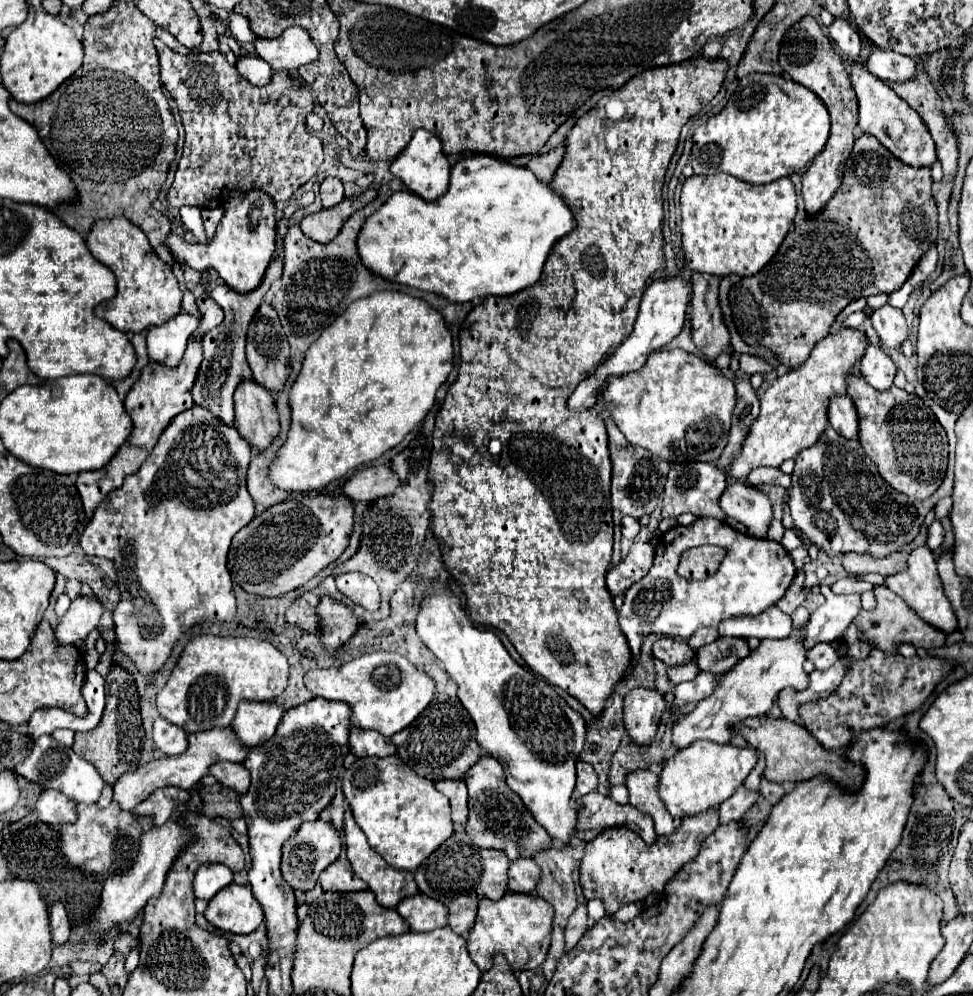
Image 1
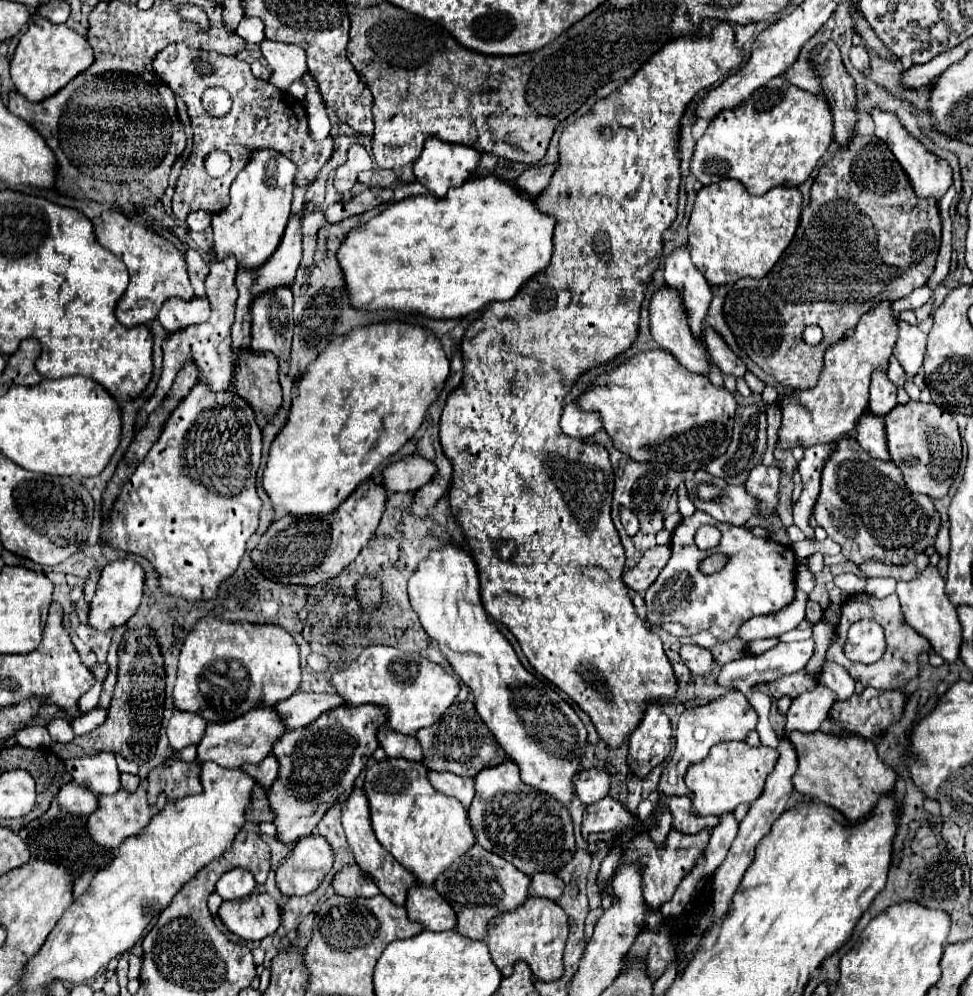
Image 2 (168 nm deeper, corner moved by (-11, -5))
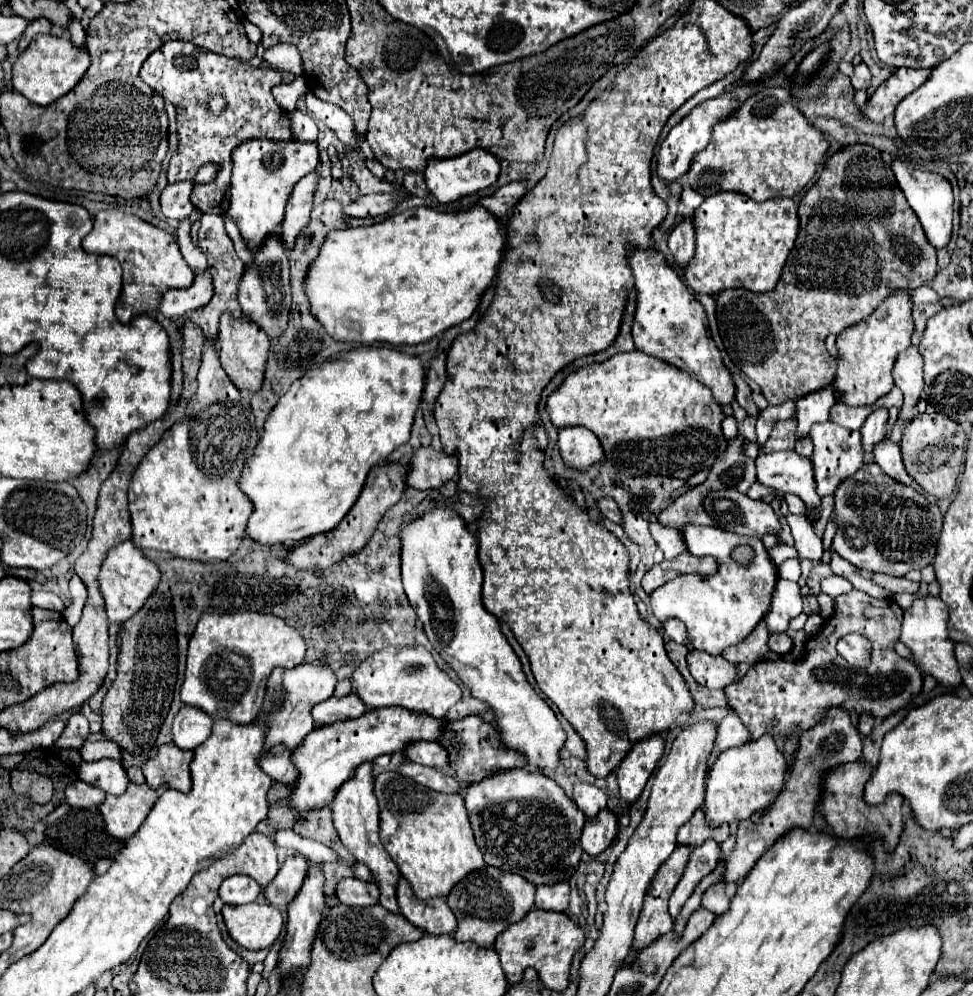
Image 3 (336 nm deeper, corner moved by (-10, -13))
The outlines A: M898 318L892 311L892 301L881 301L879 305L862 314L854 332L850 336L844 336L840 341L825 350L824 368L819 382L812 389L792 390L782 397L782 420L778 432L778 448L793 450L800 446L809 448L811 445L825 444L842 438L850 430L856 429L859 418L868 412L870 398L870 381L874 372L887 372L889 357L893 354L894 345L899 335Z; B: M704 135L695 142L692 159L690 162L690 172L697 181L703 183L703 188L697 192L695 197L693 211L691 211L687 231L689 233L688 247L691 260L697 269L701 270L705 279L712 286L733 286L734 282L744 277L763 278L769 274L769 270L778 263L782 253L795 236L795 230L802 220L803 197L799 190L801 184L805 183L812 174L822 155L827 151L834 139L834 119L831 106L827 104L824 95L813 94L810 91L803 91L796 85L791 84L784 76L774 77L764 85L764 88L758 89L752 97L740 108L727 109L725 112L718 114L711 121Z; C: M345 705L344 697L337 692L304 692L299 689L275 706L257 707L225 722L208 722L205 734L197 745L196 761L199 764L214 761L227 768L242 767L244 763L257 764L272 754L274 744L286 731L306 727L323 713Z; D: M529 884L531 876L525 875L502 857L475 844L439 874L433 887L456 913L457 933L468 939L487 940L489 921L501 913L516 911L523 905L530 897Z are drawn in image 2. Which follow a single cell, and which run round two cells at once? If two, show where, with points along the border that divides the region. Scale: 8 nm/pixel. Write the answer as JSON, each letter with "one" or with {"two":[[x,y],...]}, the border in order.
{"A":"one","B":{"two":[[704,186],[724,178],[736,178],[755,195],[763,194],[779,185],[798,188]]},"C":{"two":[[274,706],[276,712],[283,719],[286,730]]},"D":"one"}

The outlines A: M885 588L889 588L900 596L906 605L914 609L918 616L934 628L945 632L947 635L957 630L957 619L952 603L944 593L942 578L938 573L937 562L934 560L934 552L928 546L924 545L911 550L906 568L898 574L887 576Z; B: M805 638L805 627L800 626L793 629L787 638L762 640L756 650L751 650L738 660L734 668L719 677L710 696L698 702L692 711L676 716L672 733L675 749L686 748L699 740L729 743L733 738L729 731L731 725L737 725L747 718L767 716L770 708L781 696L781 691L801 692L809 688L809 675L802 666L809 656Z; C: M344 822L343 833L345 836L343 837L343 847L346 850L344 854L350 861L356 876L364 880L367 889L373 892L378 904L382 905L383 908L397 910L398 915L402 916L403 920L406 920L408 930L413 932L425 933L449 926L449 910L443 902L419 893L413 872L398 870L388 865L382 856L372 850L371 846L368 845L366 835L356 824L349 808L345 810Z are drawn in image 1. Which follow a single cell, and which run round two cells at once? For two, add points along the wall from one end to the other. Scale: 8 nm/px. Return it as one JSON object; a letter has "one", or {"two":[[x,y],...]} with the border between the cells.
{"A":"one","B":"one","C":{"two":[[419,893],[403,898],[395,908]]}}

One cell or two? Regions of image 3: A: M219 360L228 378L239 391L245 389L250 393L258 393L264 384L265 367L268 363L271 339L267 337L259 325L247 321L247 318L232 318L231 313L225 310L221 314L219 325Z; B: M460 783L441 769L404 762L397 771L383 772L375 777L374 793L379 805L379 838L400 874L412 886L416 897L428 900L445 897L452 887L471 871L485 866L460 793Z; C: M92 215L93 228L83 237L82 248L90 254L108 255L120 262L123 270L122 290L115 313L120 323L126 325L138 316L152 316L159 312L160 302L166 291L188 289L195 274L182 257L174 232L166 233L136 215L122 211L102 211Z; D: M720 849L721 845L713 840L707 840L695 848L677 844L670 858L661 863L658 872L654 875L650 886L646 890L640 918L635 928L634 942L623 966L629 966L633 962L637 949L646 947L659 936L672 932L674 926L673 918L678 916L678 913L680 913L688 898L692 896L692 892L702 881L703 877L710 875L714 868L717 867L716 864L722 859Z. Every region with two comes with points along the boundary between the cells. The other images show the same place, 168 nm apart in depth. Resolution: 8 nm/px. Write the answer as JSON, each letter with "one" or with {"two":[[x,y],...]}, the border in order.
{"A":"one","B":{"two":[[398,769],[400,773],[411,777],[432,790],[445,793],[459,793]]},"C":"one","D":{"two":[[692,848],[679,881],[668,899],[668,911],[672,918]]}}

